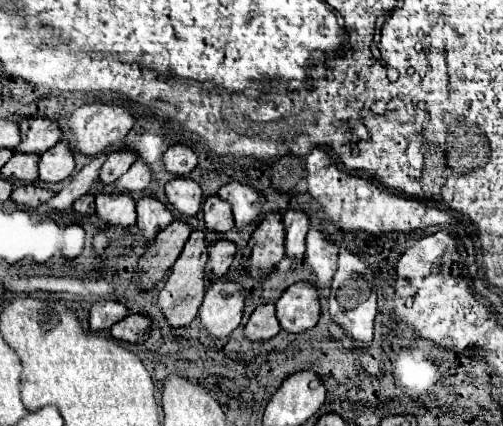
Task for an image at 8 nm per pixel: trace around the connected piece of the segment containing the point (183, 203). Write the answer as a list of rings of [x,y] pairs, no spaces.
[[[175,178],[165,184],[169,204],[185,218],[191,218],[201,208],[201,186],[191,178]]]

